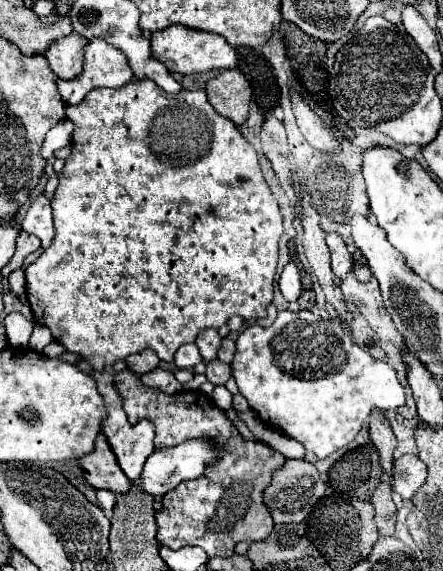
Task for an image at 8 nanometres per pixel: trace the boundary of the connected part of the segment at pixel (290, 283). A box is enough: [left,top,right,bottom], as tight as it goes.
[279,262,303,302]

